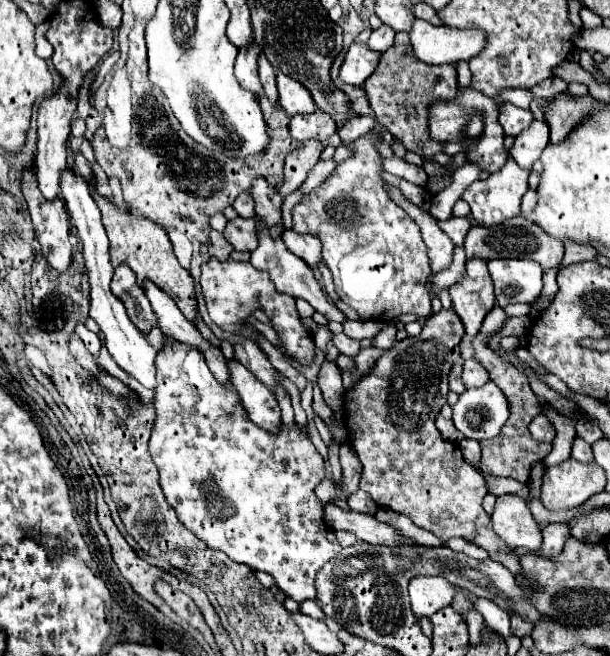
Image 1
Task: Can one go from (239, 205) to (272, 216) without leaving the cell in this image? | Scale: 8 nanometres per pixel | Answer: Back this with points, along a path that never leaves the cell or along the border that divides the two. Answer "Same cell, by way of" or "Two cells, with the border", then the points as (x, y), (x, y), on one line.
Two cells, with the border (248, 192), (251, 194), (251, 197), (253, 198), (256, 216)

